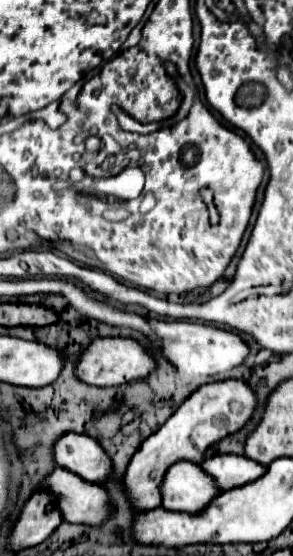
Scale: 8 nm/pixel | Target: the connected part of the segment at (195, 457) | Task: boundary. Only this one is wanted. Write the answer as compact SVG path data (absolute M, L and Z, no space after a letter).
M224 380L198 388L190 398L184 400L184 404L166 420L166 424L156 434L142 442L140 450L136 450L136 454L132 456L122 482L124 490L130 496L132 508L138 512L158 508L162 504L160 482L164 472L168 470L168 464L174 464L178 460L200 464L206 448L226 438L228 434L238 432L250 420L254 408L256 396L252 388L242 380Z

